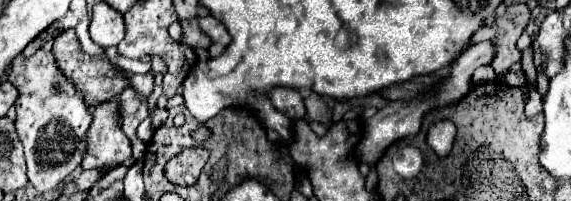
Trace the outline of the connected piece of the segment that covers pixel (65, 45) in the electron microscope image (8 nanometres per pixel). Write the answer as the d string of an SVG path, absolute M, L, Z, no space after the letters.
M67 29L63 31L61 35L55 37L53 41L53 49L51 53L55 55L57 59L57 65L61 67L61 71L75 83L75 87L79 91L85 93L85 101L87 105L99 105L99 103L105 103L105 101L113 101L123 89L129 87L129 81L125 79L125 75L121 71L117 71L109 59L99 59L99 57L93 57L93 55L87 55L83 49L81 49L81 43L75 35L73 29Z

